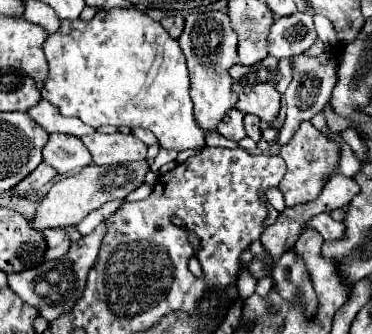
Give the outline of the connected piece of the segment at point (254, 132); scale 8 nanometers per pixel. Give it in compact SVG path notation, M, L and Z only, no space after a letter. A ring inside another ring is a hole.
M244 115L244 127L246 127L246 133L250 139L254 141L260 141L262 135L260 135L260 119L256 115Z

